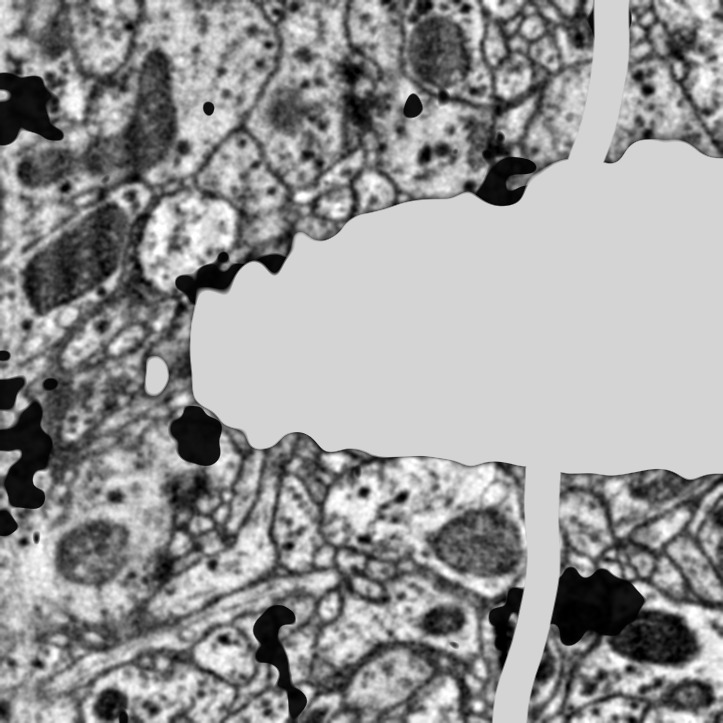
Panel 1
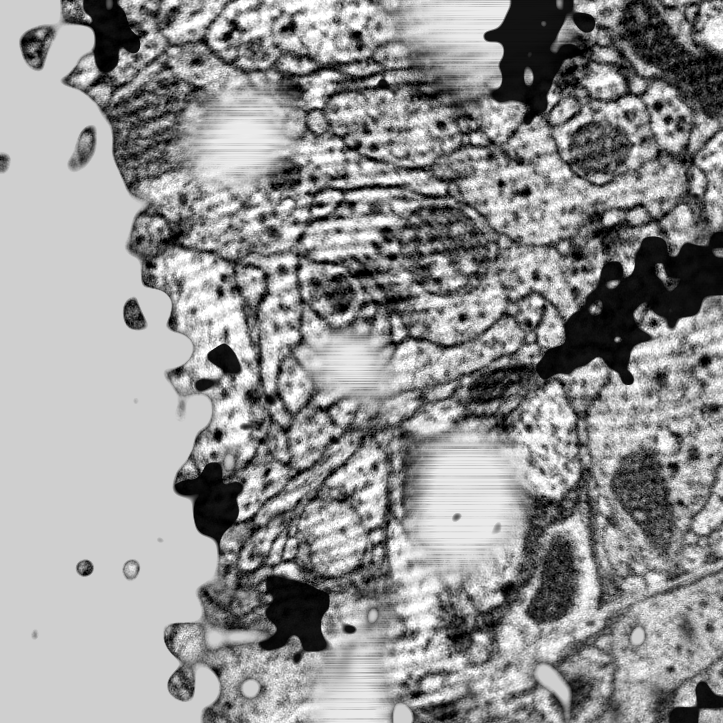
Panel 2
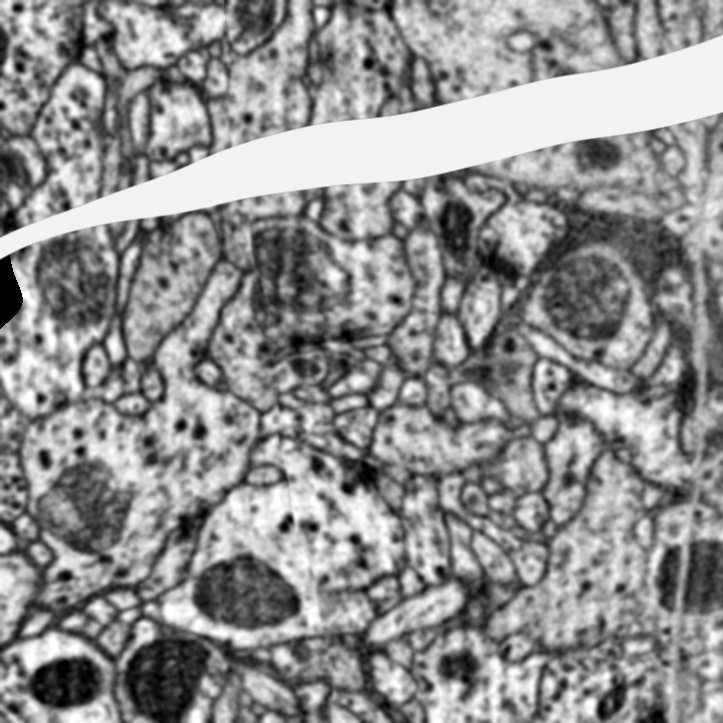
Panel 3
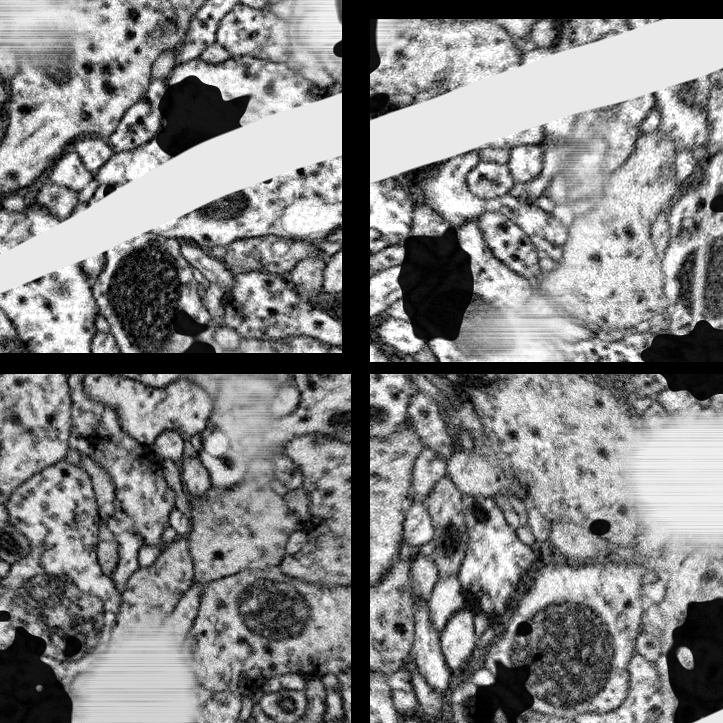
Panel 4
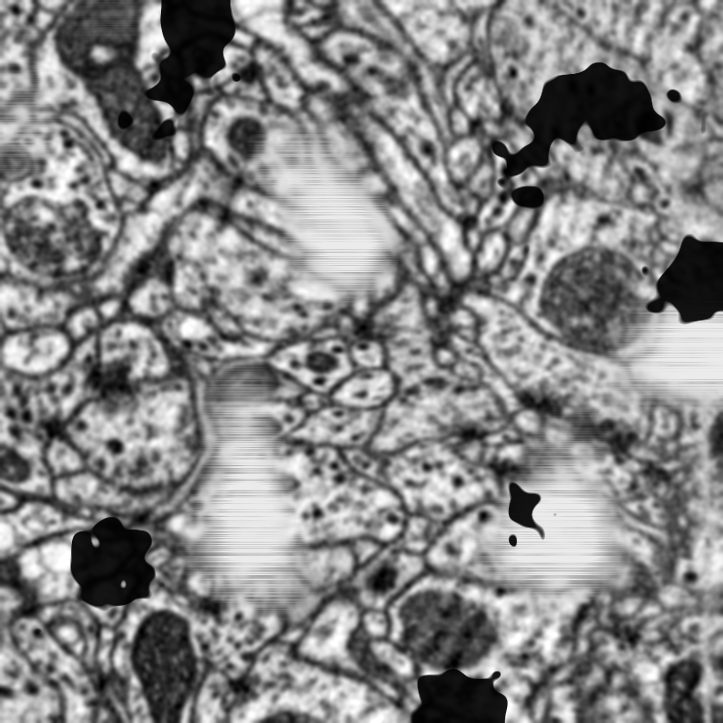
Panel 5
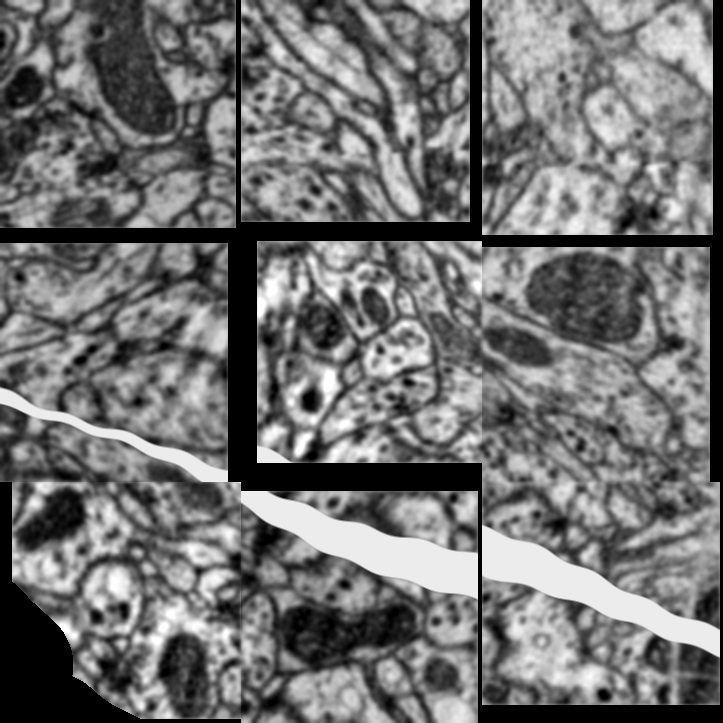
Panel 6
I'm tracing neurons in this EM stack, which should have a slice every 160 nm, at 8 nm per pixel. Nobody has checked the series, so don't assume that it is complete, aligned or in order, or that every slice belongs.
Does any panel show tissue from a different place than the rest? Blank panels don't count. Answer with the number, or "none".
none

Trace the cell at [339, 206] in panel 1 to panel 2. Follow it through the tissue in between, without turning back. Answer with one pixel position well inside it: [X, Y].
[530, 309]

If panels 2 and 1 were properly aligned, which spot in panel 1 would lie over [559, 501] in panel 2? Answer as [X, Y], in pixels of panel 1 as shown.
[137, 235]

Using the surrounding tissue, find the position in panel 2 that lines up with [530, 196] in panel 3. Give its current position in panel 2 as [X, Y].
[580, 445]

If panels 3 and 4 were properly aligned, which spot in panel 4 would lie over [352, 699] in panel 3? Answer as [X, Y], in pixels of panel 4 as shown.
[314, 331]

